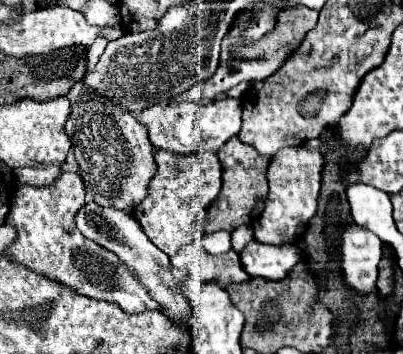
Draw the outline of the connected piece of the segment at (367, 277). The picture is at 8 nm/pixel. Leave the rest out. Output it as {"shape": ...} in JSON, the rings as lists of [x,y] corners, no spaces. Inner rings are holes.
{"shape":[[[348,225],[342,235],[340,247],[340,267],[344,271],[344,281],[362,293],[374,289],[378,277],[378,263],[382,259],[384,243],[360,225]]]}

